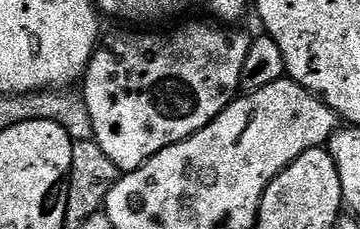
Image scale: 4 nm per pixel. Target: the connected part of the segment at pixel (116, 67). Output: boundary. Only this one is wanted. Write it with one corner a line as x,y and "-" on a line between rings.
215,22
207,23
211,24
187,24
184,28
179,28
176,32
169,33
168,36
142,36
139,32
123,32
120,36
109,37
107,44
105,40
105,42
96,47
95,55
92,56
91,61
87,64
87,71
83,74
81,95
85,106
89,110
89,118
93,122
95,144
101,146
101,150
105,150
109,162
113,162
113,166
117,166
120,173
126,174
137,170
146,160
153,158
161,150
165,150
169,146
173,146
177,142
197,134
205,126
209,126
209,122
213,122
213,118
221,115
229,107
231,101
236,99
237,93
240,91
241,74
245,70
245,54
249,54
252,37
250,35
246,36
243,32
235,32
230,40
227,37
226,30
223,29
226,27

